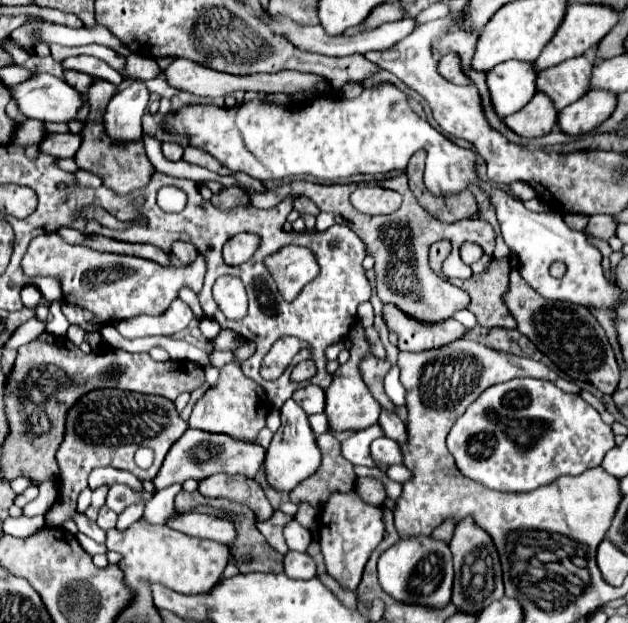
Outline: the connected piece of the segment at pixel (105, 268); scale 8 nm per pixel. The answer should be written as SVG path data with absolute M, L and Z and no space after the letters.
M57 233L35 237L21 265L27 277L57 277L61 281L63 299L93 311L93 315L101 319L101 325L113 325L137 315L163 315L171 301L177 299L179 287L201 287L205 275L205 261L201 257L189 267L175 267L171 263L159 265L141 257L99 253L87 247L69 245Z

